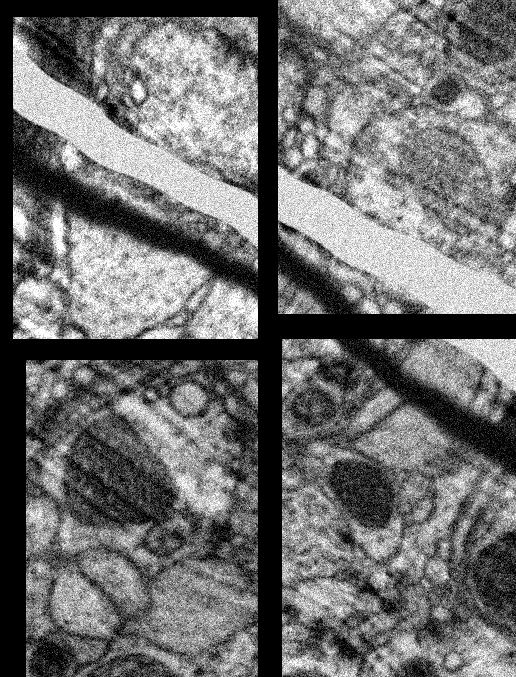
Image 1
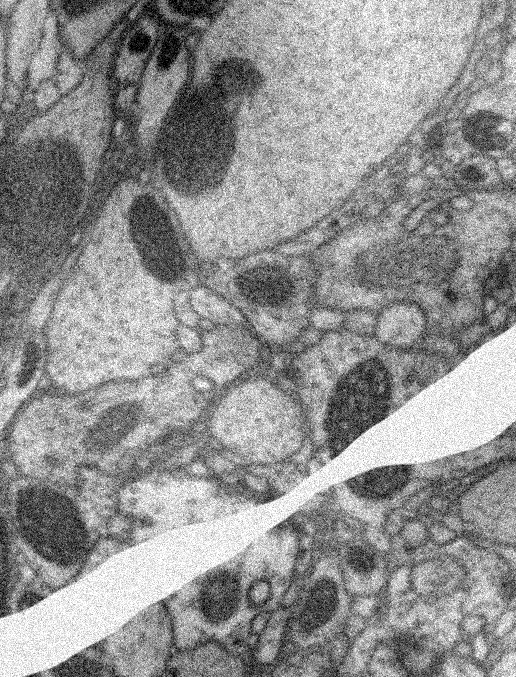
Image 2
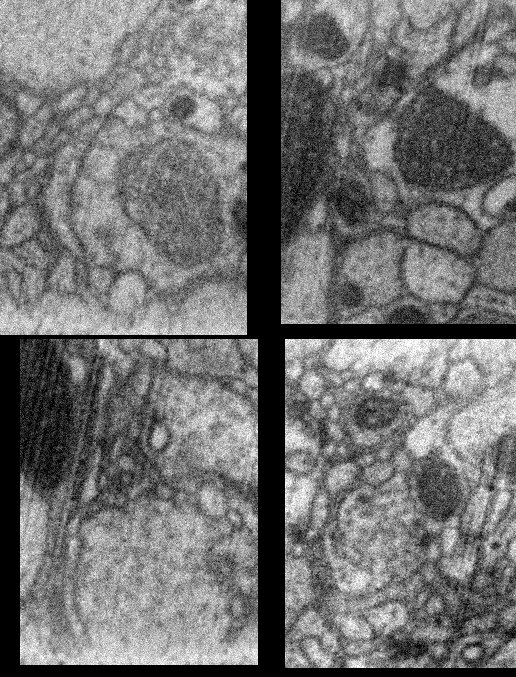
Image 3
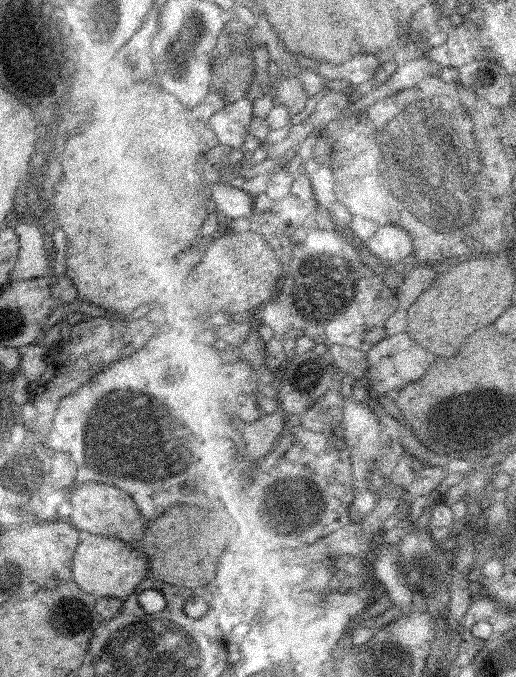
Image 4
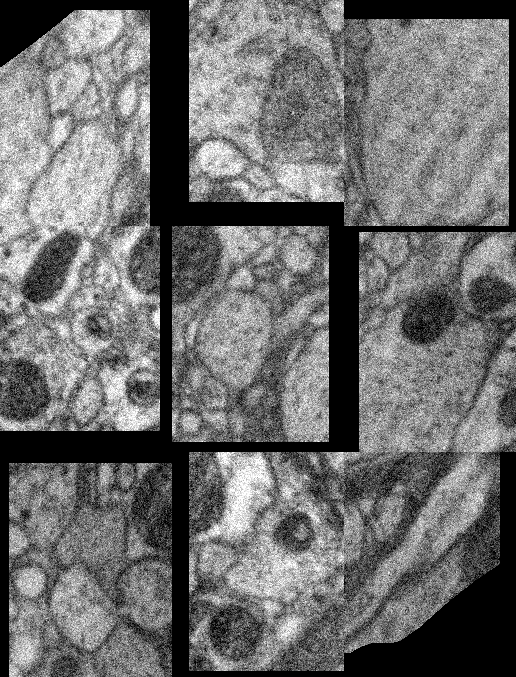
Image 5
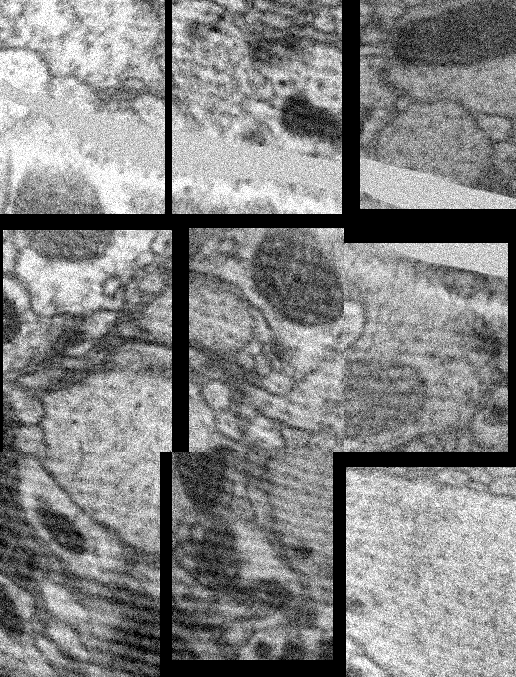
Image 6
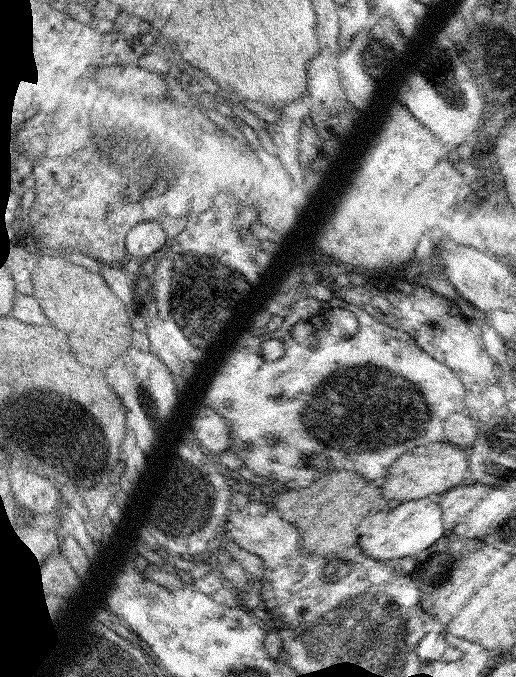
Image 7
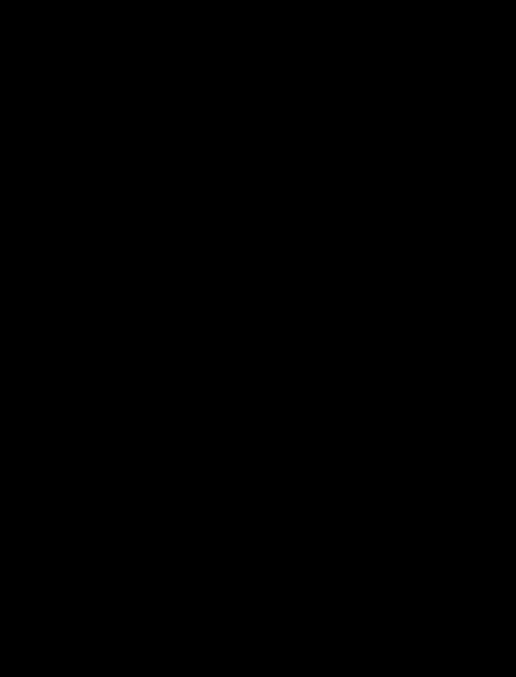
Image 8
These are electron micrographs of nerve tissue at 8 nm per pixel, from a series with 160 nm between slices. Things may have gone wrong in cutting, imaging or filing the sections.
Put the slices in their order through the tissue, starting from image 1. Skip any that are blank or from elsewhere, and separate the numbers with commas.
1, 3, 4, 7, 5, 6, 2

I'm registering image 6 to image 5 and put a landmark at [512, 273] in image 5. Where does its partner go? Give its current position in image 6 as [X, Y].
[231, 559]

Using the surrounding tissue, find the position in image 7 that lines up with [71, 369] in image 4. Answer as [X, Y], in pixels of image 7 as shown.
[436, 338]

